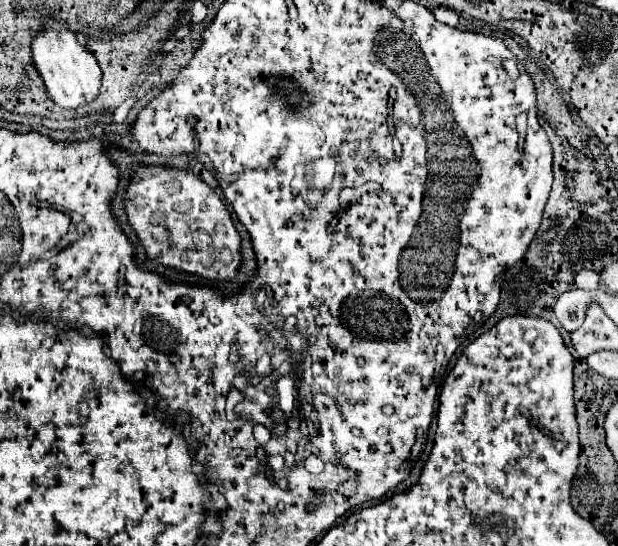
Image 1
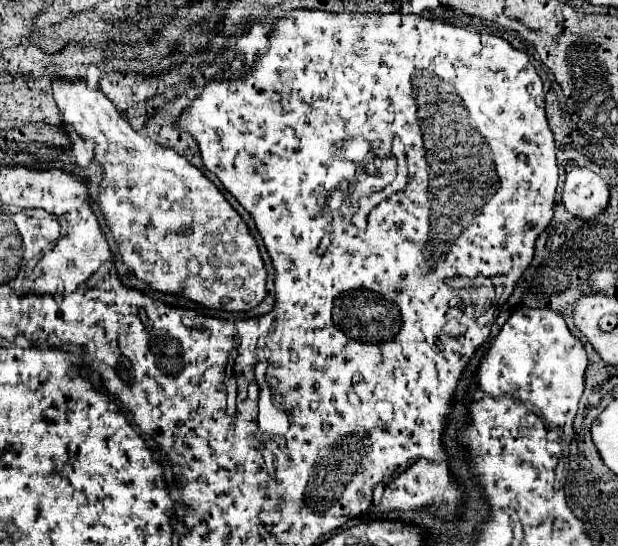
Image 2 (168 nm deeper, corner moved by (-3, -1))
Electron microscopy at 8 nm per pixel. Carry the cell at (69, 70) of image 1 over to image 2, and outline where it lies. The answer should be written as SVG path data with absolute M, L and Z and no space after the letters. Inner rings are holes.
M57 77L53 81L53 95L69 129L73 129L83 141L95 143L95 161L103 171L97 205L119 245L121 261L133 271L133 275L145 281L153 291L185 297L203 309L241 313L257 307L267 295L267 271L257 241L241 215L203 175L203 171L173 149L155 143L141 131L135 131L109 99L101 91L89 91L85 81L59 81Z

